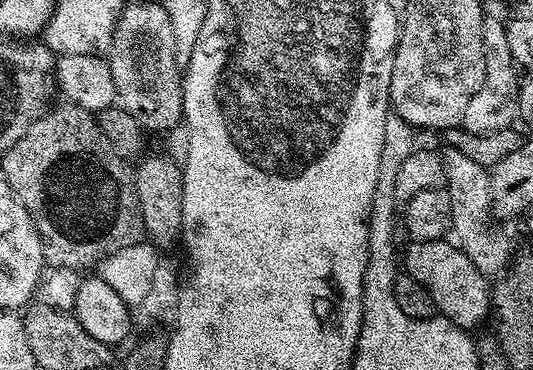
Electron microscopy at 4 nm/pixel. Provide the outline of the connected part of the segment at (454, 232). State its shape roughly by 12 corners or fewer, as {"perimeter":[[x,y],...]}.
{"perimeter":[[441,156],[450,236],[481,272],[502,274],[510,239],[491,226],[488,166]]}

